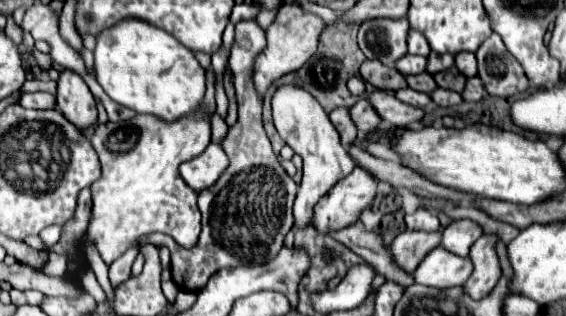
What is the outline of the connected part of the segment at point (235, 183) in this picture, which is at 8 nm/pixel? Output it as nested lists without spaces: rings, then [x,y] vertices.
[[[240,21],[236,25],[236,39],[230,51],[230,67],[234,73],[234,87],[238,97],[238,121],[228,127],[226,137],[220,141],[222,149],[230,157],[228,171],[220,181],[200,191],[198,207],[200,211],[214,211],[214,233],[202,231],[202,237],[192,249],[180,247],[173,238],[154,232],[140,239],[140,247],[148,243],[157,247],[165,246],[172,255],[172,279],[178,287],[200,289],[206,285],[212,273],[222,267],[252,265],[256,261],[270,261],[282,249],[286,233],[292,229],[292,203],[296,199],[296,183],[280,167],[278,157],[272,151],[268,135],[262,127],[262,97],[256,93],[252,73],[254,59],[266,47],[266,31],[256,21]]]

